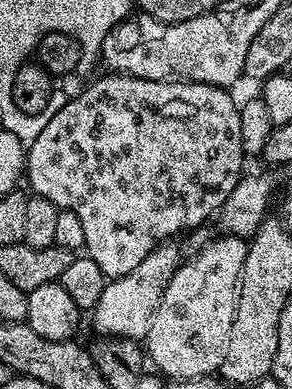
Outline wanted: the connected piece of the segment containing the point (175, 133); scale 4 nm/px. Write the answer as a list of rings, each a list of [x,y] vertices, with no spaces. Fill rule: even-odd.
[[[105,75],[92,81],[79,96],[72,97],[54,117],[51,115],[47,119],[44,130],[40,130],[40,134],[36,134],[36,138],[25,149],[24,180],[25,183],[30,183],[29,191],[33,195],[48,198],[48,202],[52,202],[59,210],[76,214],[76,218],[84,222],[85,251],[108,278],[113,278],[128,274],[133,268],[140,266],[140,262],[144,262],[144,258],[148,258],[152,250],[173,241],[177,232],[182,232],[185,228],[197,229],[213,212],[215,215],[244,175],[244,153],[240,142],[240,104],[237,99],[234,101],[230,97],[231,93],[227,89],[201,84],[189,78],[149,80],[139,76]]]

